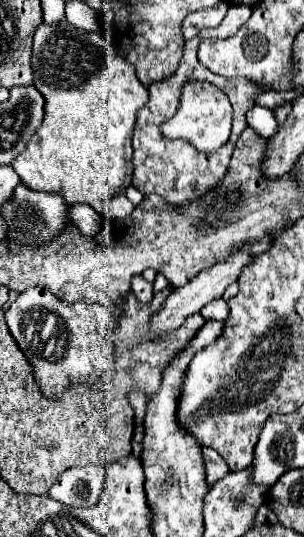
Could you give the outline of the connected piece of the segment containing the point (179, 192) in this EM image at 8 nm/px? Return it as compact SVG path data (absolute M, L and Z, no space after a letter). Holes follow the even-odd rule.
M198 45L186 47L184 59L182 59L180 67L176 69L176 73L172 77L156 81L156 83L152 83L148 87L150 101L148 101L146 107L140 109L138 119L136 119L136 129L134 129L134 155L132 155L134 179L132 179L132 185L136 185L144 195L158 193L164 199L168 199L168 203L172 203L172 205L182 205L188 199L200 197L210 187L216 187L216 183L224 177L224 173L228 169L228 163L230 163L230 157L232 157L234 143L238 139L238 133L246 127L246 111L254 105L254 95L260 93L260 85L252 85L252 81L244 81L240 77L238 79L224 79L220 75L214 75L204 65L200 65L196 53L198 53ZM192 79L210 81L210 83L220 85L222 89L226 89L226 95L230 97L232 107L234 107L232 135L230 135L228 143L224 143L214 153L200 153L188 141L184 141L184 139L174 139L174 141L166 139L162 135L162 131L160 131L160 125L164 121L172 119L176 109L180 107L180 95L182 95L184 81L188 83Z

